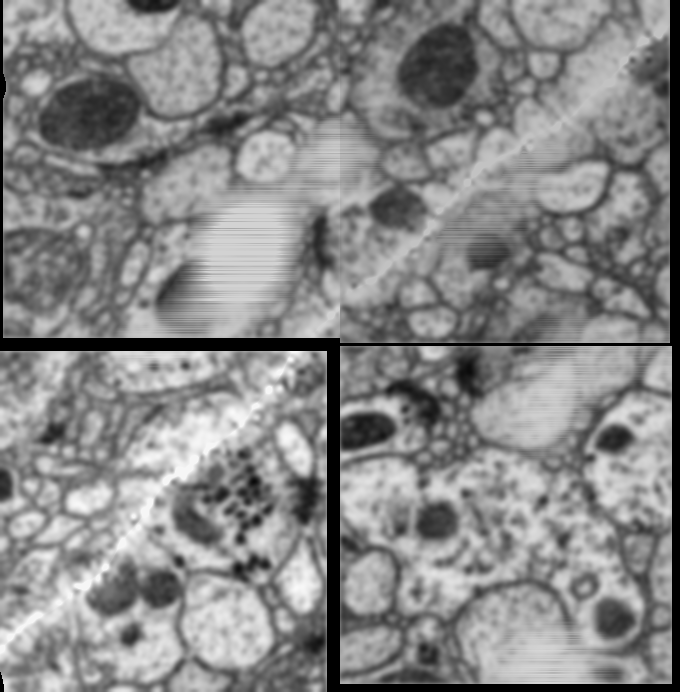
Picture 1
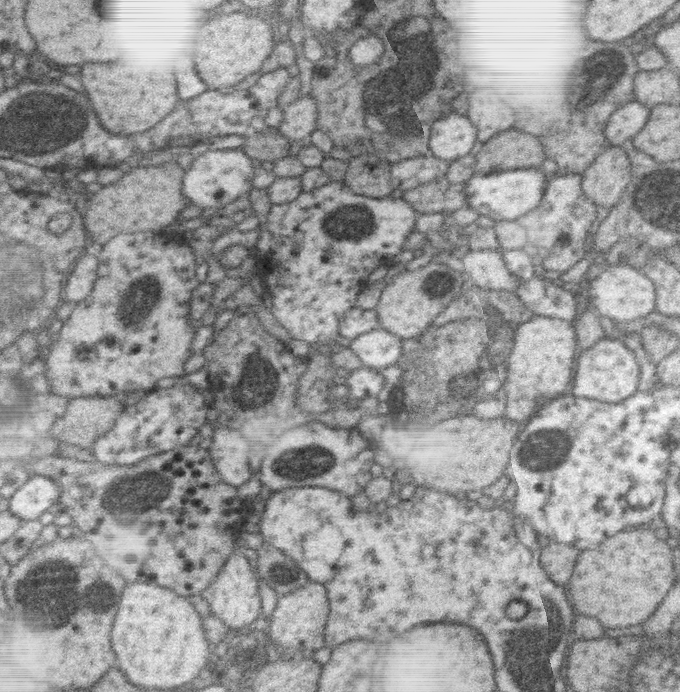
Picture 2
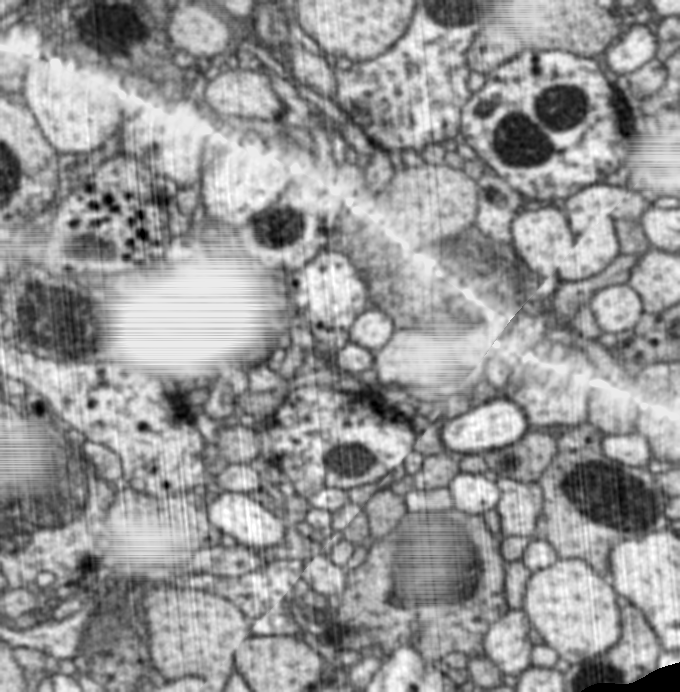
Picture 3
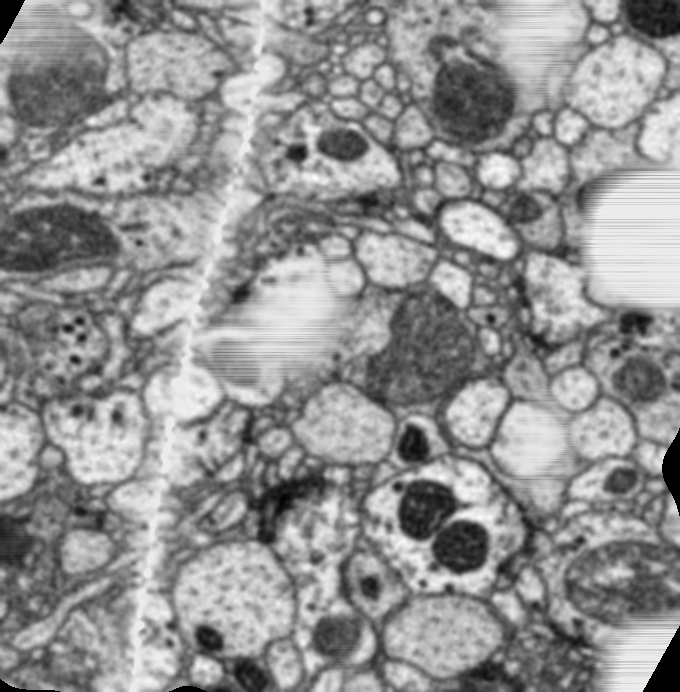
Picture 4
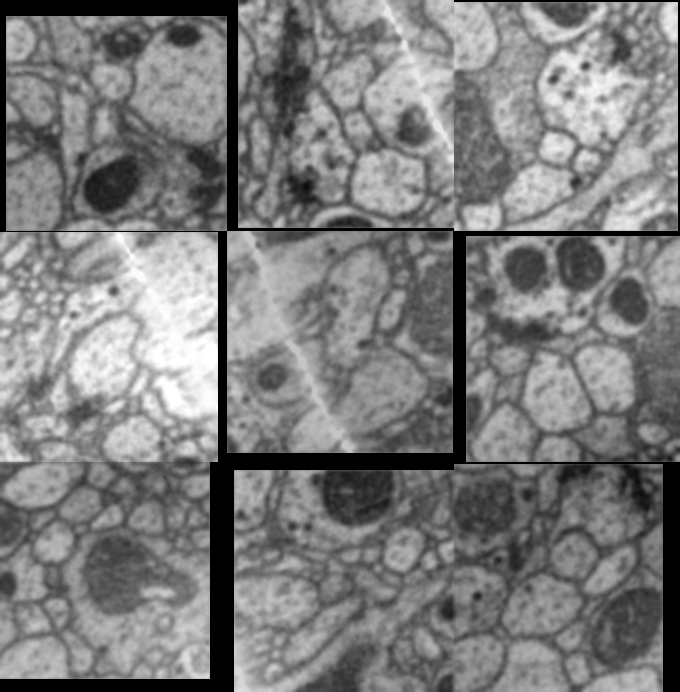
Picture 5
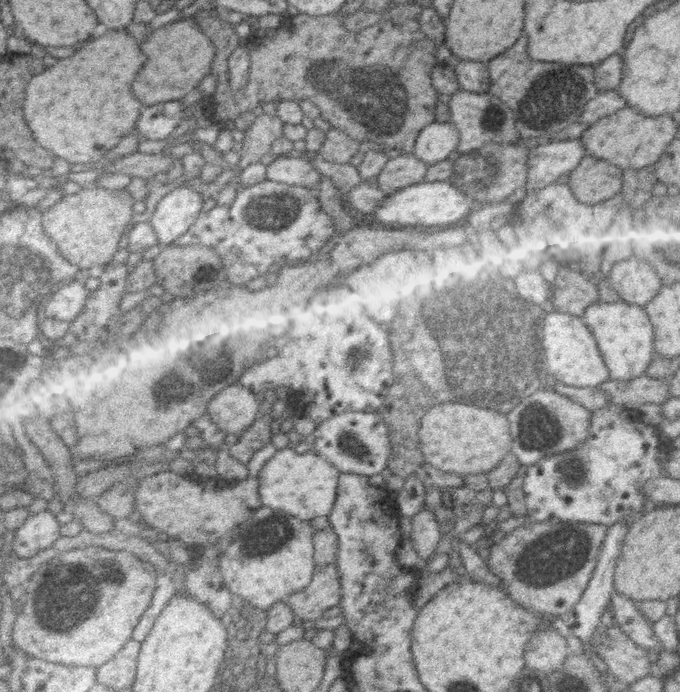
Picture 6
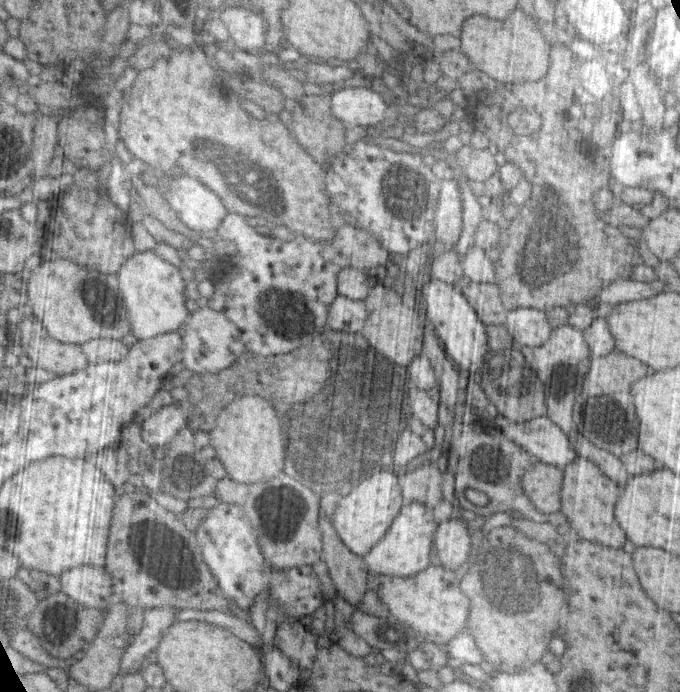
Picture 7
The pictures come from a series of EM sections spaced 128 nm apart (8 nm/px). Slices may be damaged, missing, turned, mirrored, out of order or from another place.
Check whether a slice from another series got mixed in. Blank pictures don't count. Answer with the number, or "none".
none

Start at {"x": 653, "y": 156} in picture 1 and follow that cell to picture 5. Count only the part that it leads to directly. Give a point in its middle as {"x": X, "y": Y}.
{"x": 572, "y": 556}

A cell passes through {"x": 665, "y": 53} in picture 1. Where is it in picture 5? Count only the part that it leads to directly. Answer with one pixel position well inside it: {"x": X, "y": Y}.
{"x": 636, "y": 626}

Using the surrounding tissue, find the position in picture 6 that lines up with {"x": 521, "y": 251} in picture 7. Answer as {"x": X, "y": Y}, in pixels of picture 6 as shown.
{"x": 358, "y": 124}

